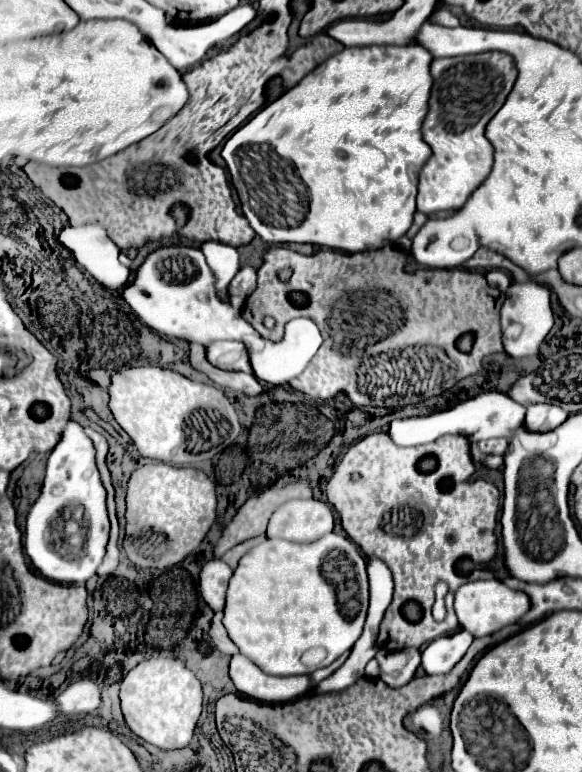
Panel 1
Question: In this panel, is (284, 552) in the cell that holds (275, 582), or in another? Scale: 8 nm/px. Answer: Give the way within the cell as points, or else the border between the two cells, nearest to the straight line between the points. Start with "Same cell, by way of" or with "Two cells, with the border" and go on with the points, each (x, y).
Same cell, by way of (281, 567)

